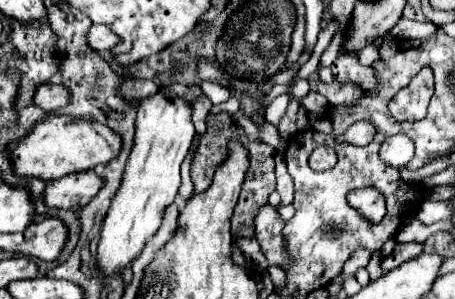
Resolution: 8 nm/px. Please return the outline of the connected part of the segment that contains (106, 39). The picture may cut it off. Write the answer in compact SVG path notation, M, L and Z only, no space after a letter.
M92 25L88 39L90 39L90 47L94 47L96 51L112 51L112 47L120 43L120 37L112 33L106 25Z

